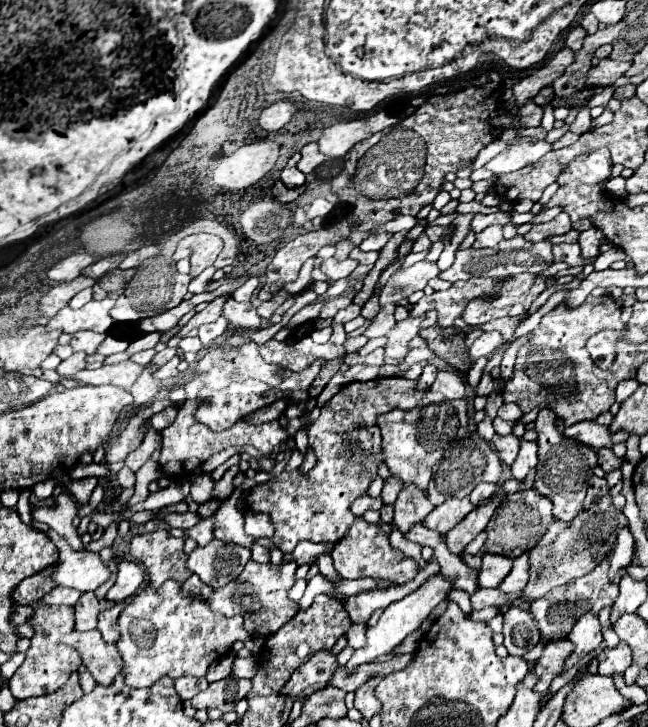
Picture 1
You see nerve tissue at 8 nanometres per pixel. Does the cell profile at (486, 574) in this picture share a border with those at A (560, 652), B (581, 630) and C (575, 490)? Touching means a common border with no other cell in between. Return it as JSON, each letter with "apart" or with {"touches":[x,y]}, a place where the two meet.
{"A":"apart","B":"apart","C":"apart"}

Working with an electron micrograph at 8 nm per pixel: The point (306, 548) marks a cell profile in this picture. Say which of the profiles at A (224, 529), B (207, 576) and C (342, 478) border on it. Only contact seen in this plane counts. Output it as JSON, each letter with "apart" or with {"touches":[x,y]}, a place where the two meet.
{"A":"apart","B":"apart","C":{"touches":[309,541]}}

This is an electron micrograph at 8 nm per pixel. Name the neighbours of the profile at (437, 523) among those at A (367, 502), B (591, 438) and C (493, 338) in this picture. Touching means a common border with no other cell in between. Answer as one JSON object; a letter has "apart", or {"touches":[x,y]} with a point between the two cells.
{"A":"apart","B":"apart","C":"apart"}

